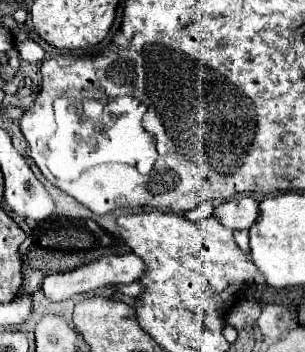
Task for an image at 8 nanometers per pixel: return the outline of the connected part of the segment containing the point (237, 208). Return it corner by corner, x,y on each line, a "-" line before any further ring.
232,198
214,210
214,218
230,230
248,230
258,218
258,202
254,198

